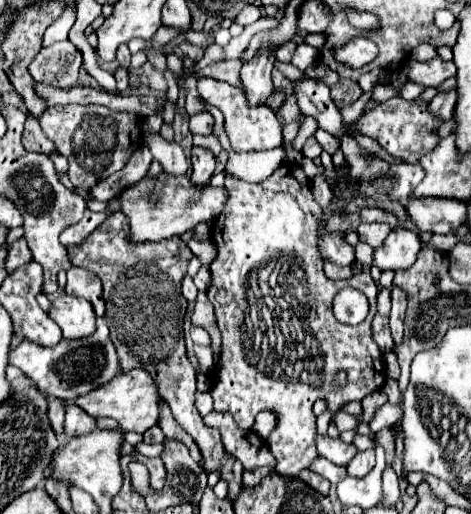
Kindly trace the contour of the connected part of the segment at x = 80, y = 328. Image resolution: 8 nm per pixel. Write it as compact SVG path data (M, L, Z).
M62 295L52 301L52 309L48 313L62 329L66 339L80 339L94 333L94 309L88 299Z

